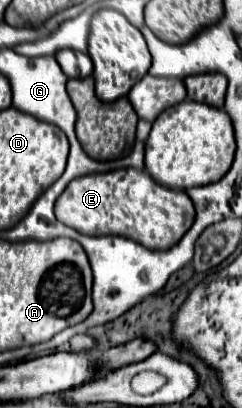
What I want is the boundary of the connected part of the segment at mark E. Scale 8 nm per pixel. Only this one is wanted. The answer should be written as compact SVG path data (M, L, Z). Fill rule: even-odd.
M116 169L76 177L56 199L56 219L84 235L122 235L148 249L170 249L194 223L194 205L186 191L156 183L144 169Z

